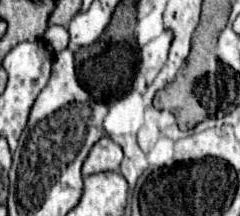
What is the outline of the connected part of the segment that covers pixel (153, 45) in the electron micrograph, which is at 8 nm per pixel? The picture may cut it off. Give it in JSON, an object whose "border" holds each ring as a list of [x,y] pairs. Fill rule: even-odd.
{"border":[[[164,31],[158,39],[146,43],[140,49],[140,67],[138,67],[138,75],[144,77],[146,85],[150,85],[156,75],[160,73],[166,57],[168,57],[168,47],[170,47],[172,35],[168,31]]]}

